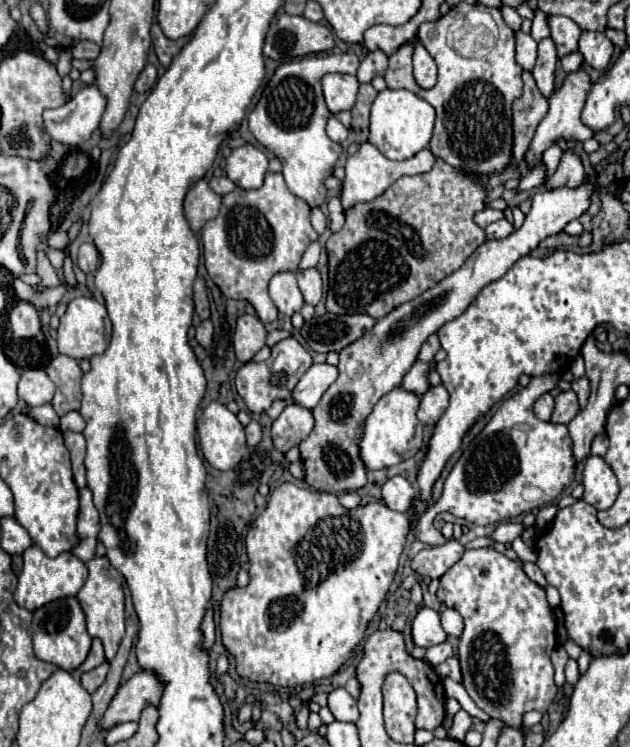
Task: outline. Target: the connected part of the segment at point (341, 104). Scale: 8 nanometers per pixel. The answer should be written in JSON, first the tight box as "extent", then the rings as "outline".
{"extent":[323,74,359,114],"outline":[[[327,74],[323,78],[323,94],[329,110],[333,114],[351,110],[355,106],[355,96],[357,96],[359,82],[355,76],[347,74]]]}

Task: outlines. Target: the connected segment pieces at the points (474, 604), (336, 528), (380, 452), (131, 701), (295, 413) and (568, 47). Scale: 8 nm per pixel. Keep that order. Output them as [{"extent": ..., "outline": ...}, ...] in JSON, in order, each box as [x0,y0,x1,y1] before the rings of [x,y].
[{"extent":[437,548,557,728],"outline":[[[493,548],[467,550],[463,558],[439,578],[437,600],[449,608],[455,608],[465,620],[465,630],[459,638],[461,642],[457,654],[463,672],[463,686],[469,692],[471,700],[491,718],[499,718],[511,728],[521,728],[521,716],[529,710],[547,712],[549,704],[557,696],[557,686],[553,682],[553,664],[549,658],[557,644],[555,616],[543,588],[527,578],[523,564],[499,554]]]},{"extent":[219,484,415,686],"outline":[[[281,484],[277,486],[271,494],[269,494],[269,502],[267,508],[255,518],[253,526],[249,528],[249,534],[245,538],[245,546],[247,546],[247,556],[249,556],[249,584],[245,588],[229,588],[223,594],[223,600],[219,604],[219,628],[221,628],[221,642],[227,648],[227,652],[235,658],[235,668],[237,674],[243,680],[251,680],[251,682],[269,682],[275,686],[301,686],[307,682],[315,682],[321,678],[329,678],[333,676],[351,656],[353,648],[363,640],[365,630],[369,620],[377,614],[379,604],[385,600],[389,586],[395,578],[397,566],[399,566],[399,556],[403,552],[405,546],[405,536],[409,532],[409,524],[413,518],[415,508],[411,508],[409,512],[401,514],[401,512],[393,512],[387,506],[383,506],[383,502],[371,502],[365,506],[359,506],[355,510],[347,510],[339,504],[335,494],[329,492],[315,492],[309,488],[299,488],[295,484]]]},{"extent":[359,388,423,470],"outline":[[[403,388],[391,390],[375,404],[373,412],[365,418],[363,436],[359,440],[359,454],[367,470],[389,468],[417,454],[423,444],[423,426],[417,420],[417,408],[419,396],[413,392],[403,392]]]},{"extent":[99,670,165,728],"outline":[[[151,670],[137,672],[125,684],[119,686],[119,690],[113,696],[107,712],[103,714],[103,720],[99,722],[99,726],[113,728],[121,722],[139,720],[141,712],[147,706],[159,708],[163,690],[165,690],[165,684],[159,680],[159,676],[155,672],[151,672]]]},{"extent":[271,404,313,454],"outline":[[[289,404],[271,426],[273,446],[285,454],[289,452],[289,448],[305,440],[311,428],[313,428],[311,410],[299,408],[299,404]]]},{"extent":[547,16,581,58],"outline":[[[547,16],[547,24],[551,30],[551,38],[557,46],[559,58],[577,50],[581,28],[573,20],[567,20],[565,16]]]}]

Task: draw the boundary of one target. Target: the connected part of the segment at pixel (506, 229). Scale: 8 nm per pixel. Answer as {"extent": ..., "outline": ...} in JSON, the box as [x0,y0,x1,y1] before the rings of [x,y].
{"extent":[485,218,513,240],"outline":[[[505,218],[493,222],[493,224],[489,224],[489,226],[485,228],[485,234],[487,234],[489,240],[493,240],[493,238],[505,238],[505,236],[509,236],[511,232],[513,232],[513,226],[511,226]]]}

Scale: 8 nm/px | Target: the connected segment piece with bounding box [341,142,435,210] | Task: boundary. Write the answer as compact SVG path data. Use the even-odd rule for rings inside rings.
M363 142L359 146L359 150L347 158L347 164L345 164L345 182L343 182L343 190L341 190L341 204L343 204L343 210L349 210L353 208L355 204L361 204L361 202L371 202L375 200L377 196L381 196L395 180L399 180L401 176L413 176L413 174L423 174L423 172L429 172L433 168L433 162L435 162L435 156L425 148L421 152L417 152L413 158L409 160L403 160L403 162L395 162L395 160L387 160L373 144L369 142Z

